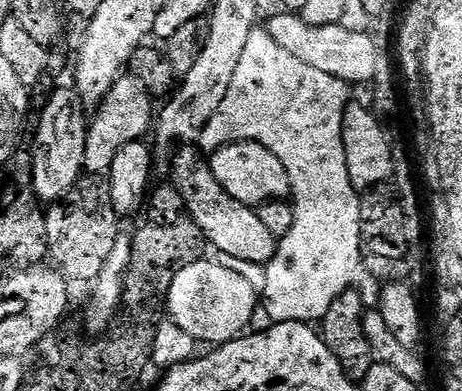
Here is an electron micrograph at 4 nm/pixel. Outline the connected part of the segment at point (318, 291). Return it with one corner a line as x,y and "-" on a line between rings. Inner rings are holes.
257,28
249,36
245,52
241,52
241,61
237,63
237,72
233,72
233,82
229,84
229,92
225,92
225,100
221,100
221,108
217,108
213,120
209,120
197,140
207,152
220,150
230,142
259,142
276,151
281,164
285,164
297,215
288,235
278,241
277,258
266,263
263,270
261,298
265,300
265,310
272,323
321,322
337,296
354,285
353,280
363,266
360,252
361,194
353,180
349,180
343,143
343,117
349,101
347,90
348,83
289,56
281,44
267,35
266,29

